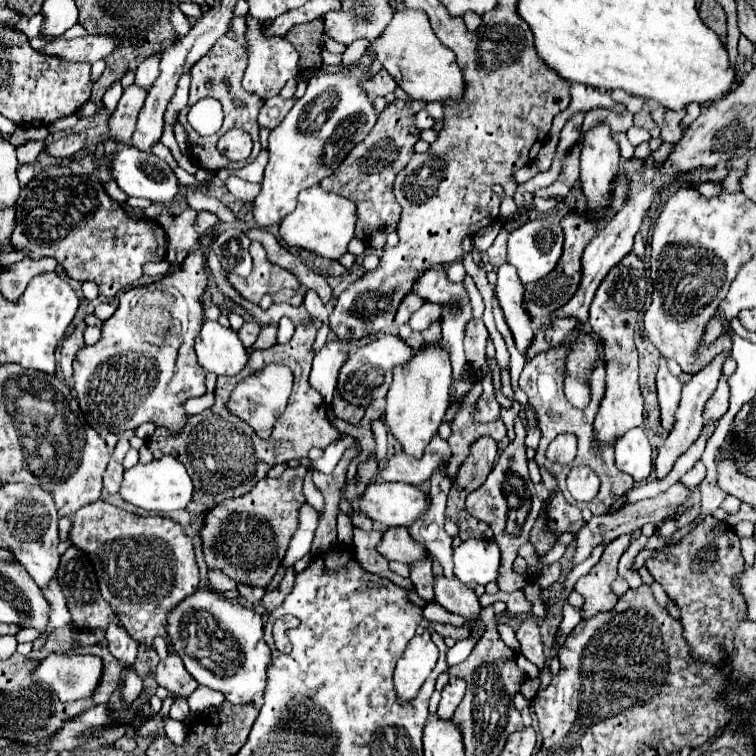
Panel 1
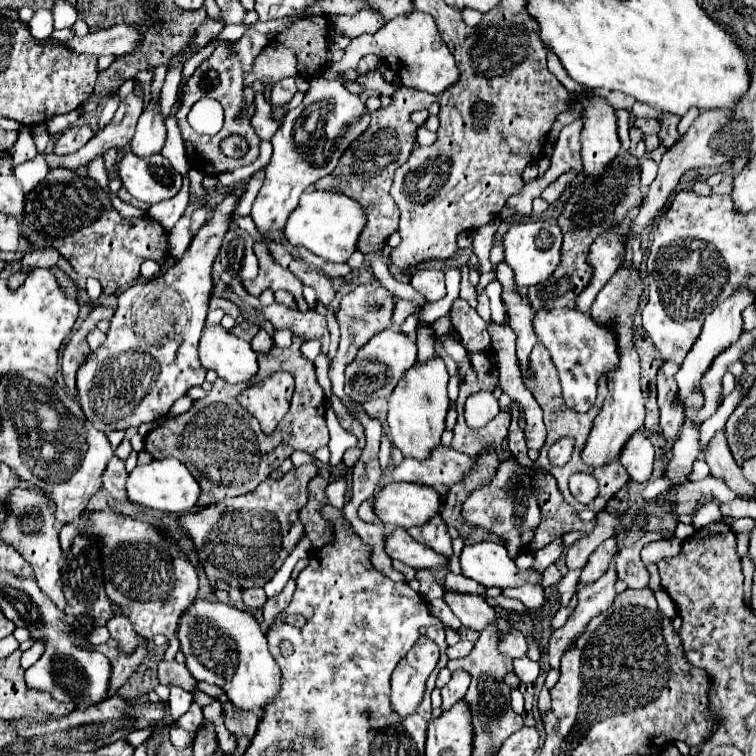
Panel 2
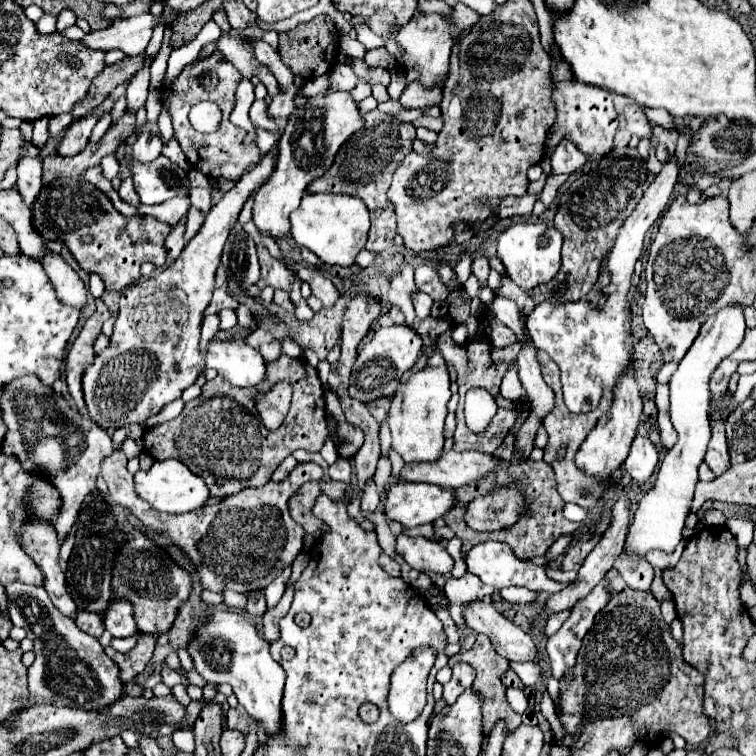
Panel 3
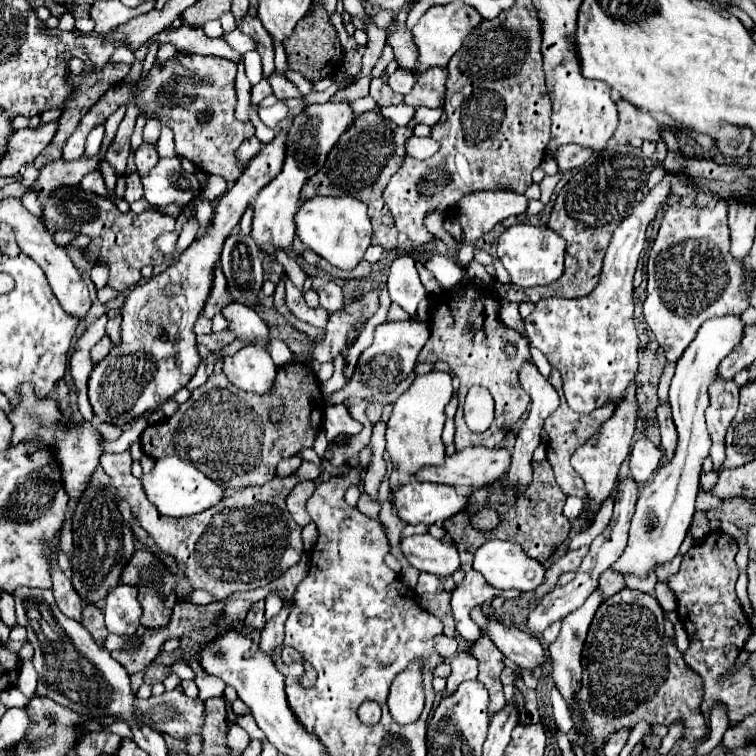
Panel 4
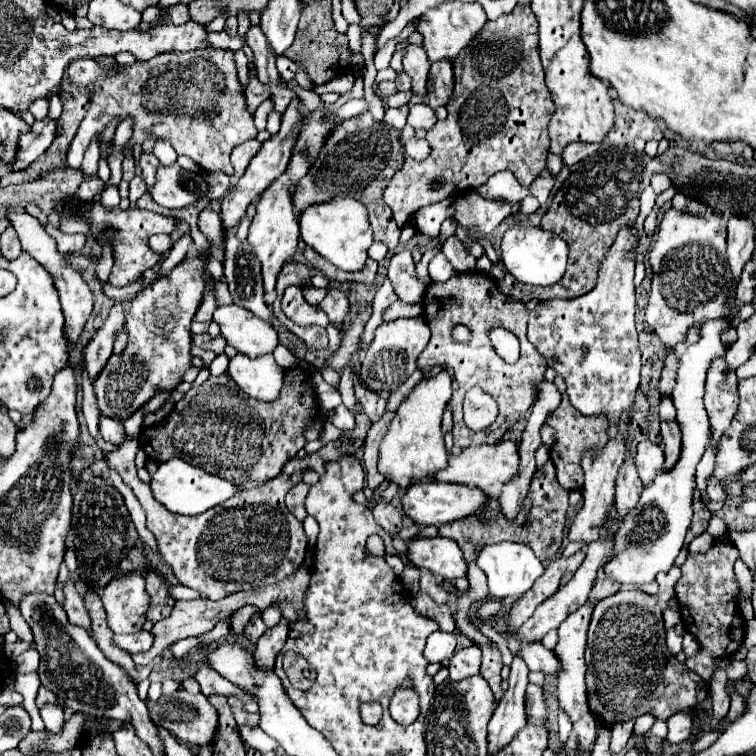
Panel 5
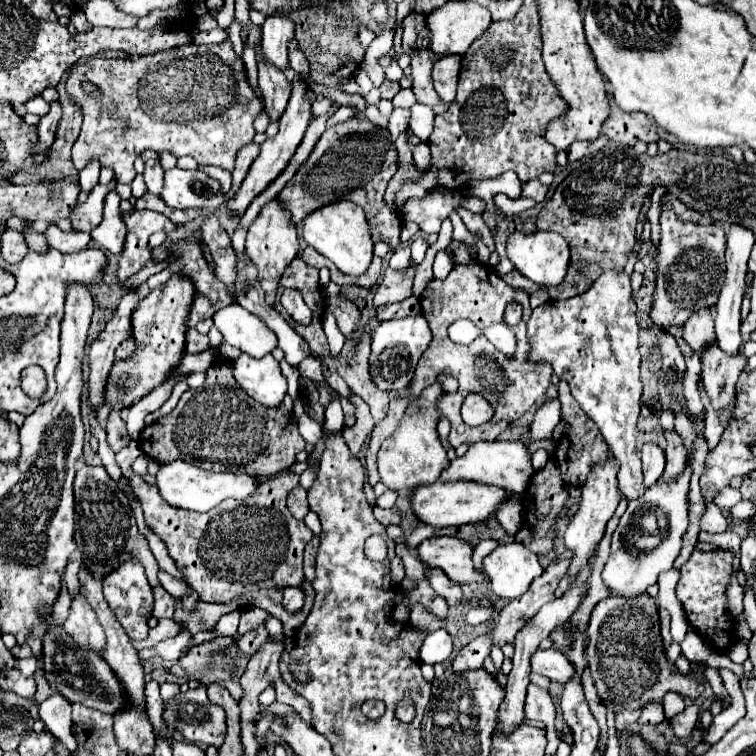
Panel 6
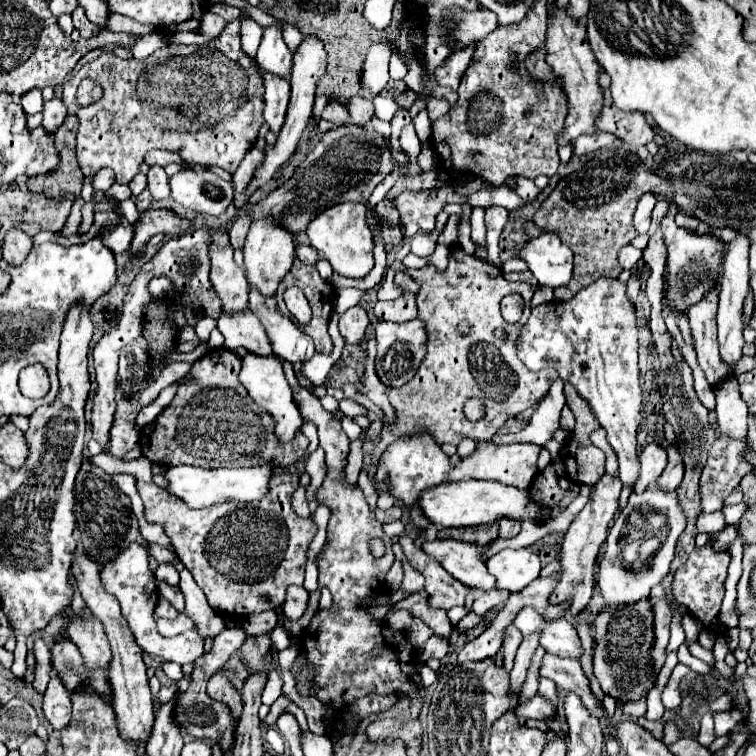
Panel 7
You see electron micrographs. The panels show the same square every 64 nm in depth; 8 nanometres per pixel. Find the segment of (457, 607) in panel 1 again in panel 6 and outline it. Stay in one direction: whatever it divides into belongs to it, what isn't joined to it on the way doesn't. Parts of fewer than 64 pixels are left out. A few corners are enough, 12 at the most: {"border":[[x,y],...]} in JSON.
{"border":[[552,648],[534,652],[532,672],[564,686],[574,664]]}

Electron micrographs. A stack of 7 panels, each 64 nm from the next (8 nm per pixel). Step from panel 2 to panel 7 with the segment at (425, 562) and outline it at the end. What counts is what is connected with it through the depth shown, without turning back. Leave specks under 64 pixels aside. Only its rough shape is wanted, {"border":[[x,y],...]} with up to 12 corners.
{"border":[[458,540],[422,548],[462,584],[496,588],[482,552]]}

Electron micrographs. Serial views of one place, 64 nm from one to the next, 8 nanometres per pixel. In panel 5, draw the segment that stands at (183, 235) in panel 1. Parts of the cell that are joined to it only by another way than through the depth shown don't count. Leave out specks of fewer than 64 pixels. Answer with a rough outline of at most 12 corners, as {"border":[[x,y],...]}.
{"border":[[154,234],[150,248],[164,254],[170,248],[168,234]]}

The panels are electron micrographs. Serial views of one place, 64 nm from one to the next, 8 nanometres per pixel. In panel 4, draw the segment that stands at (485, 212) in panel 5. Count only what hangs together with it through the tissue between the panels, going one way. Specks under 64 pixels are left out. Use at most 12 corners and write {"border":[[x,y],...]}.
{"border":[[466,194],[456,212],[465,270],[475,244],[498,222],[522,214],[526,196]]}

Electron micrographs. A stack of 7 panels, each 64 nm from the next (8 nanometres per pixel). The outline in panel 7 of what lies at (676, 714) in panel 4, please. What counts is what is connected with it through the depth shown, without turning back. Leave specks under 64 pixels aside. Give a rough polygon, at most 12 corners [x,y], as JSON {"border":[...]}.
{"border":[[650,600],[596,616],[594,676],[622,702],[648,694]]}

